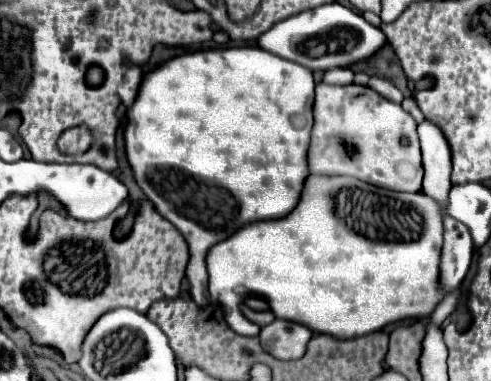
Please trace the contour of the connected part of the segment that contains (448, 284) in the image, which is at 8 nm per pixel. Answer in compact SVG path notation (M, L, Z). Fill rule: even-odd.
M449 214L443 216L443 226L445 244L441 250L439 284L445 290L445 294L451 294L469 270L473 258L473 240L469 236L469 230Z

